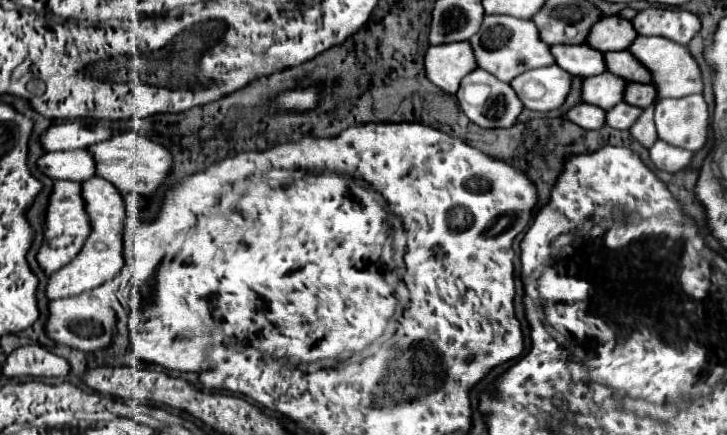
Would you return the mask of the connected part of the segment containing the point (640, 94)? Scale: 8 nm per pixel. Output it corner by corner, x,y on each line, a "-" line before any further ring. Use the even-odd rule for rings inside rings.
628,82
626,90
624,90
624,102
628,102
630,106
638,106
638,108
648,108
654,100
654,88
652,84
636,84
636,82

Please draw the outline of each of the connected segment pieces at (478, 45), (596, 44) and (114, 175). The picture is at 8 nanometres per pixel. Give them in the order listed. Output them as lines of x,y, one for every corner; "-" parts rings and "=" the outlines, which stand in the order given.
484,16
480,30
468,42
474,50
478,68
490,72
502,82
510,82
526,70
554,64
554,58
550,56
550,46
538,40
538,32
534,28
534,22
530,20
518,20
512,16
=
604,16
590,28
586,36
586,44
600,52
626,50
630,40
634,40
634,36
636,32
630,20
624,20
620,16
=
122,132
118,136
112,136
104,142
92,144
88,150
96,162
96,176
108,180
114,184
122,194
138,192
144,196
150,196
158,190
166,174
172,170
172,156
170,152
158,144
152,142
146,136
140,136
136,132

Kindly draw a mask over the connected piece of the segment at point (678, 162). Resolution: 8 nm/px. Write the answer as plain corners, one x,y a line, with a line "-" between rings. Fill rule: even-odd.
658,140
648,152
650,152
650,160
654,162
654,166
658,170
666,170
666,172
678,172
678,170
686,168
688,162
692,160
692,154
688,150
674,148
662,140

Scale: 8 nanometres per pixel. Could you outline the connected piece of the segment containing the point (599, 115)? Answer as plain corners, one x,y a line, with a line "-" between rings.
578,104
578,106
570,108
564,118
568,118
570,122
574,122
576,126
580,126
584,130
598,130
604,126
604,116
606,116
606,112
598,106

